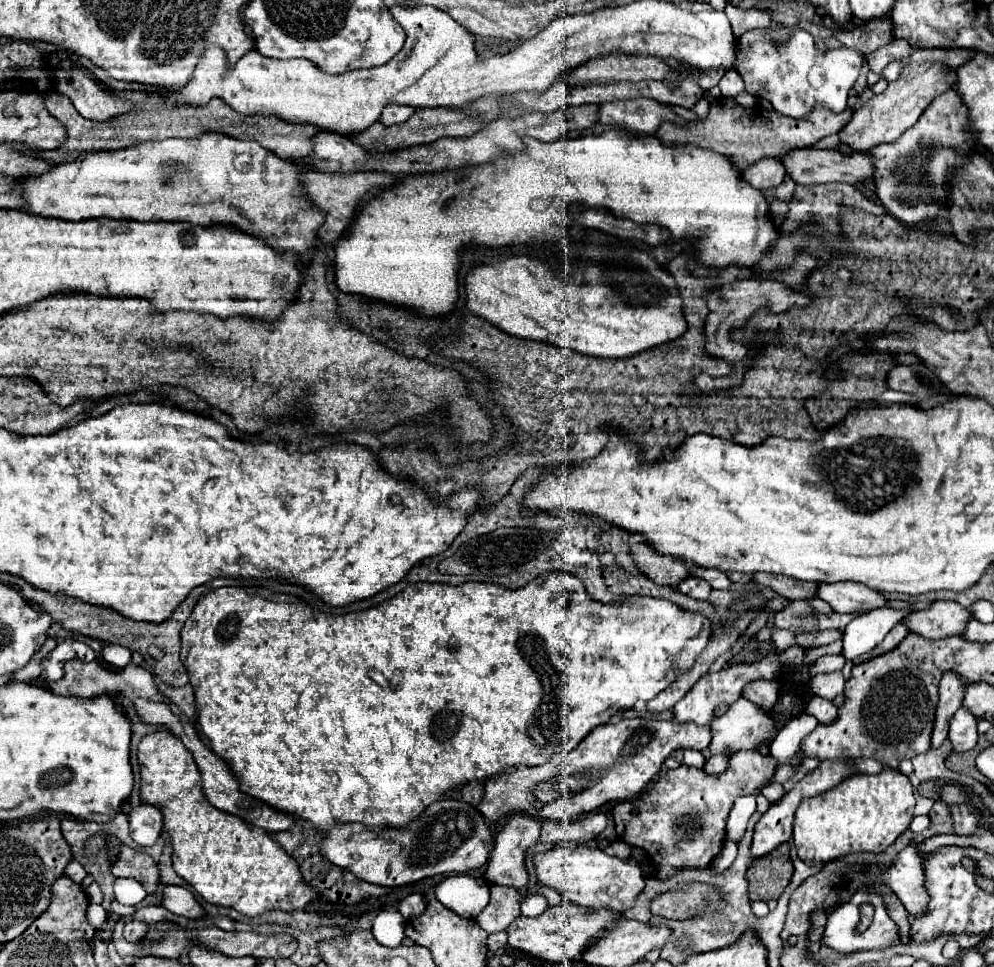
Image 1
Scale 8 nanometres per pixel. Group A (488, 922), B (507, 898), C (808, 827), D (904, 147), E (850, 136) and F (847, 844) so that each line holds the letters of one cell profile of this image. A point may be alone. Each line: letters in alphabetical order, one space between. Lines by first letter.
A B
C F
D
E

